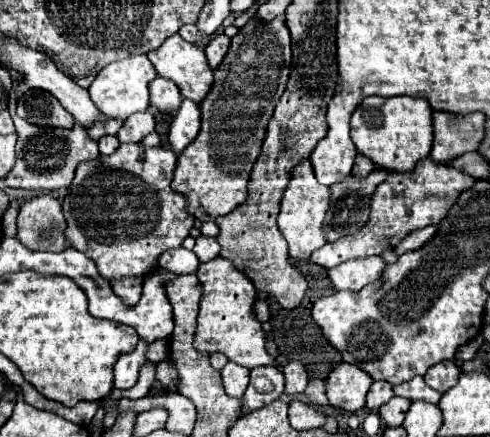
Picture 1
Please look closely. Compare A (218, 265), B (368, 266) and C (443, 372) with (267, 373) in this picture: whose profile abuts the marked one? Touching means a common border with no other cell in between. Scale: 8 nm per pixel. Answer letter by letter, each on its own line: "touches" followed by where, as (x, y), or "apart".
A: touches (263, 365)
B: apart
C: apart

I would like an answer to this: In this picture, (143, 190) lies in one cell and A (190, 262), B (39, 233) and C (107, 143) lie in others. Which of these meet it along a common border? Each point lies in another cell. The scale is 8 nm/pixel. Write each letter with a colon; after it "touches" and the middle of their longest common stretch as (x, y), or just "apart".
A: touches (165, 251)
B: touches (66, 225)
C: touches (111, 153)

